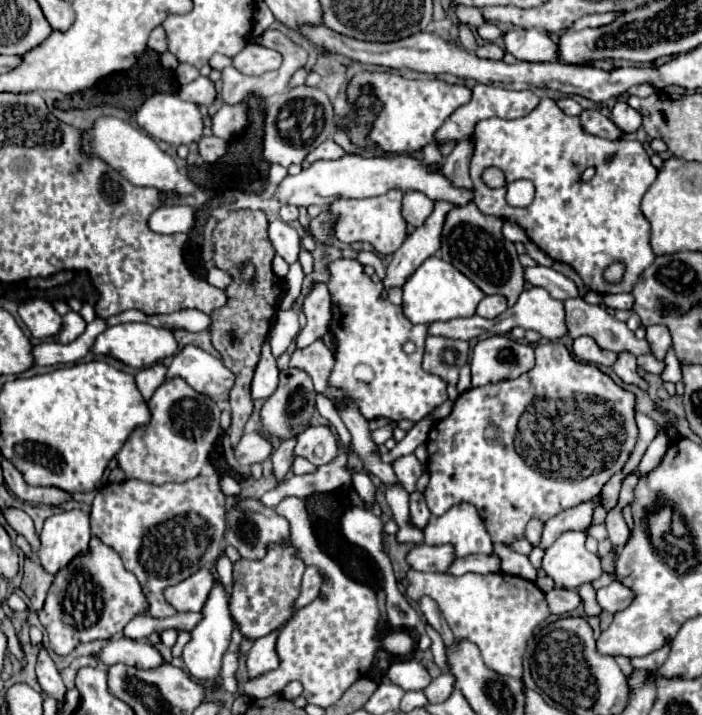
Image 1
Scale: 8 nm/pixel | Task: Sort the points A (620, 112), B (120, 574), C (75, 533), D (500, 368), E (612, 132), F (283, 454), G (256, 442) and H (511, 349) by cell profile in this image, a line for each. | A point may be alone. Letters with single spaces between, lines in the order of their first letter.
A
B
C
D H
E
F
G

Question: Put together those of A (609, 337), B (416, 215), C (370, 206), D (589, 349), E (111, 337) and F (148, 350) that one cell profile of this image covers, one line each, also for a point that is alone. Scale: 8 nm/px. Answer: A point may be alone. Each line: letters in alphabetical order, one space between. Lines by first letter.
A
B
C
D
E F

